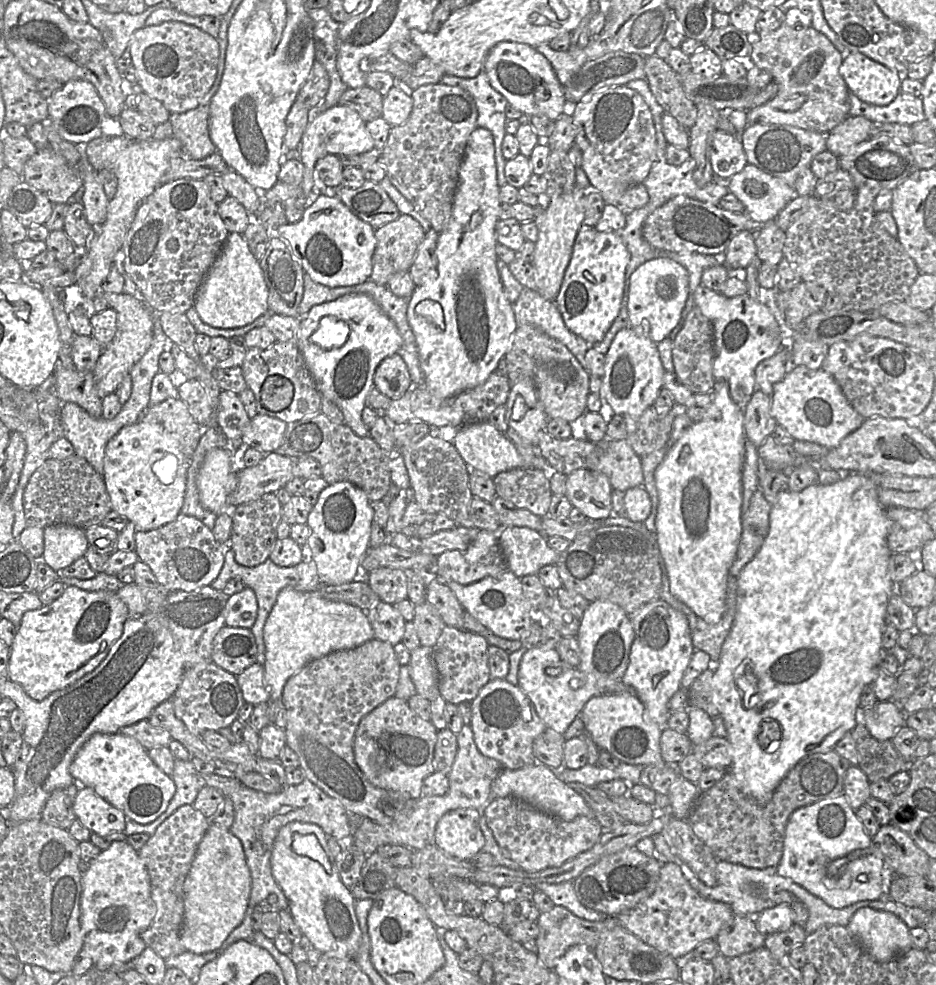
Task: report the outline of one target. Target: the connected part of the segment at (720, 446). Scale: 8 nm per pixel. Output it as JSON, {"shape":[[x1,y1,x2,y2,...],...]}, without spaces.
{"shape":[[724,380,715,382,712,393,712,404,703,416,683,433,681,438,668,451,662,463,655,471,655,482,658,493,658,509,656,515,655,536,659,547,663,570,665,571,670,585,671,594,680,602,684,603,691,611,708,624,717,624,726,610,726,598,728,582,730,579,730,567,736,557,738,544,742,534,742,469,745,460,745,431,744,431,744,408,733,401,729,392,729,385]]}

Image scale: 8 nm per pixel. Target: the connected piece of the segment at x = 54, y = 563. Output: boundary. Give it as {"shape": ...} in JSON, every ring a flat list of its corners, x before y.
{"shape":[[77,525,46,528,45,561,56,571,63,571,90,548,89,531]]}

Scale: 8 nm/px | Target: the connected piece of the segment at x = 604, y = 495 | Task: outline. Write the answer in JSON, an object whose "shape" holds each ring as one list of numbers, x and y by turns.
{"shape":[[579,468,567,475,565,496,589,520,604,521,612,516,612,491,609,478,601,472]]}

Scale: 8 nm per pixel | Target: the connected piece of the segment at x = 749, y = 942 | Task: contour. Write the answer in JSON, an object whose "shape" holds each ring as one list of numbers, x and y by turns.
{"shape":[[735,915,732,924,721,929,715,941,720,953,730,959,764,947,765,937,746,915]]}

